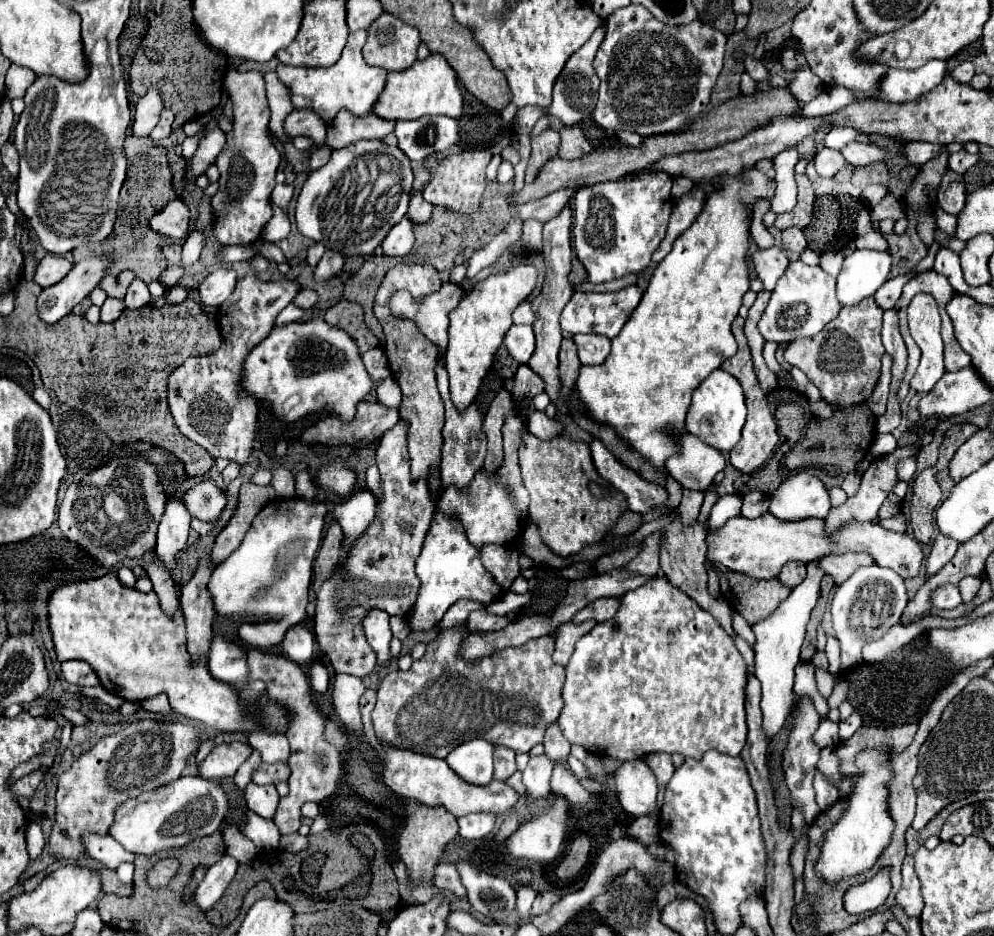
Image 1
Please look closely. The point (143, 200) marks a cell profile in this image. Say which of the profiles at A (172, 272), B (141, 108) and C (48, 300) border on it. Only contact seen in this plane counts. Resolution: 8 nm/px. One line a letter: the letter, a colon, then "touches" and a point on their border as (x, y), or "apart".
A: touches (160, 272)
B: touches (138, 136)
C: touches (94, 257)

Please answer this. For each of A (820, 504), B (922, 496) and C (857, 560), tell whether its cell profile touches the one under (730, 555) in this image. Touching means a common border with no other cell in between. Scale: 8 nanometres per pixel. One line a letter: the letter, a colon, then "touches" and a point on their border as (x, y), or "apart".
A: touches (794, 520)
B: touches (917, 540)
C: touches (848, 552)

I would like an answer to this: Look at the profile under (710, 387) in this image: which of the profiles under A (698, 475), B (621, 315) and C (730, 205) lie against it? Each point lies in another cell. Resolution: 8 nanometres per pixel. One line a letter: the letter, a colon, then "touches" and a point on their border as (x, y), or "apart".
A: touches (704, 441)
B: apart
C: touches (692, 395)

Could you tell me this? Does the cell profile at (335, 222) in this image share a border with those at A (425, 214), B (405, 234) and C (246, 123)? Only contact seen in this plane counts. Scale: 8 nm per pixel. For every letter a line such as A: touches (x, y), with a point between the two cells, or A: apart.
A: touches (408, 203)
B: touches (391, 228)
C: apart

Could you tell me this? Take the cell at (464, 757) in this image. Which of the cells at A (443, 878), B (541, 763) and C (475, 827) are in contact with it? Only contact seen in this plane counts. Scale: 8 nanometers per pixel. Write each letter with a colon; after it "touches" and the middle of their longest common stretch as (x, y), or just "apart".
A: apart
B: apart
C: apart

